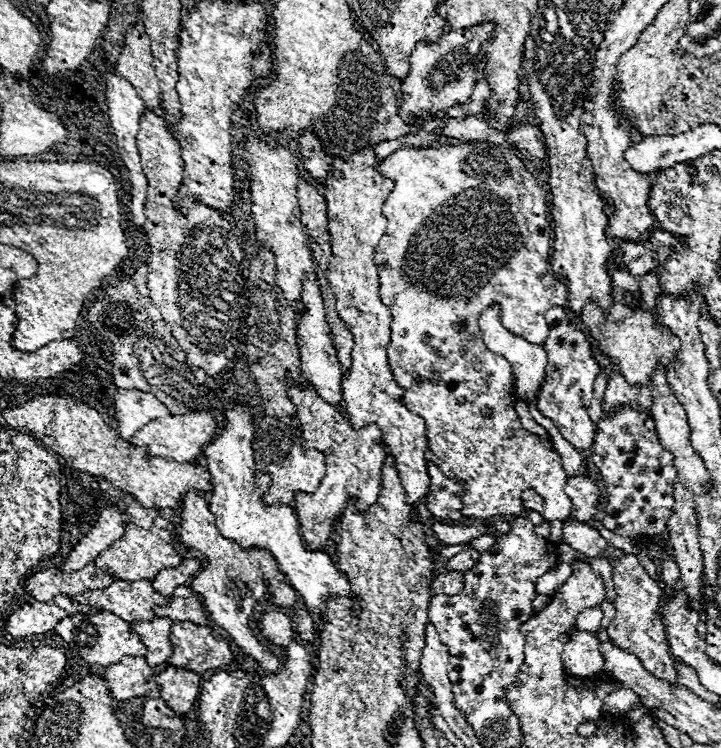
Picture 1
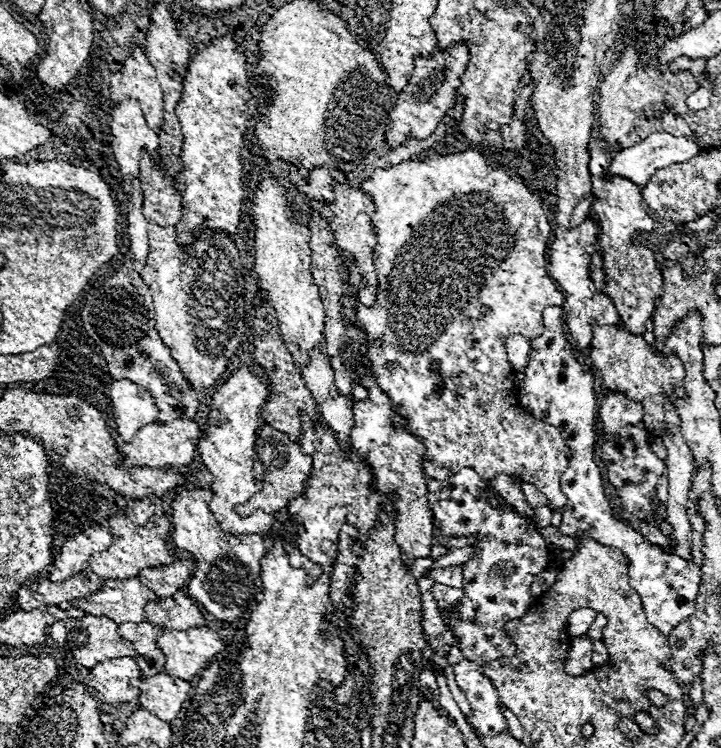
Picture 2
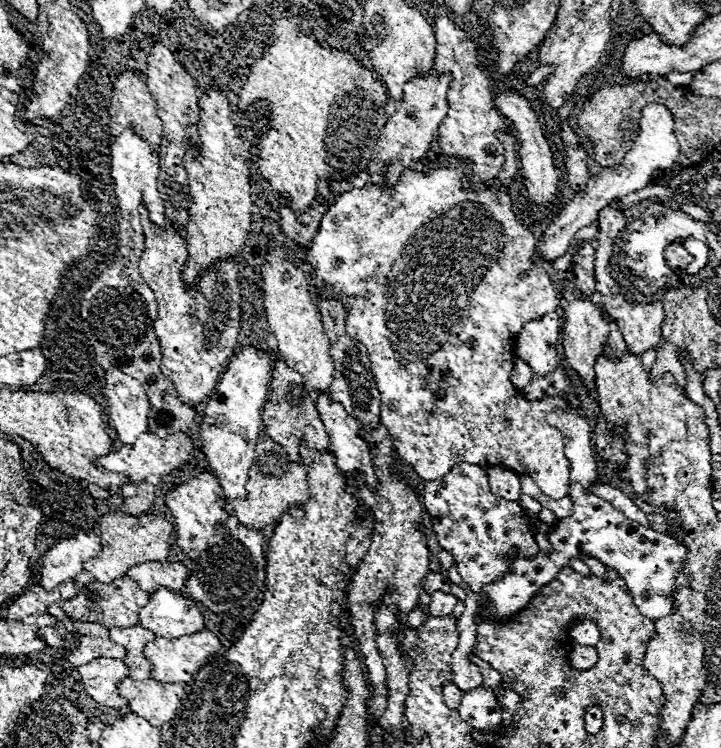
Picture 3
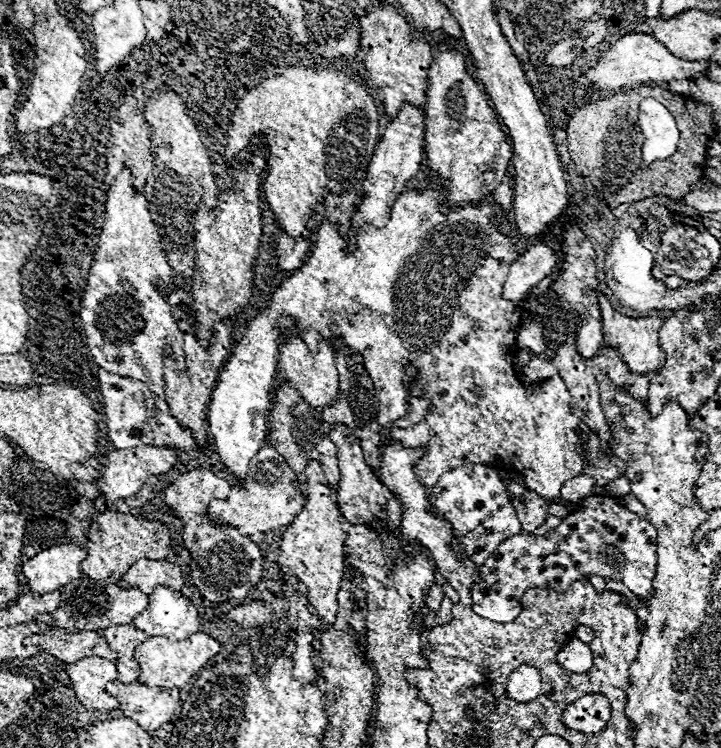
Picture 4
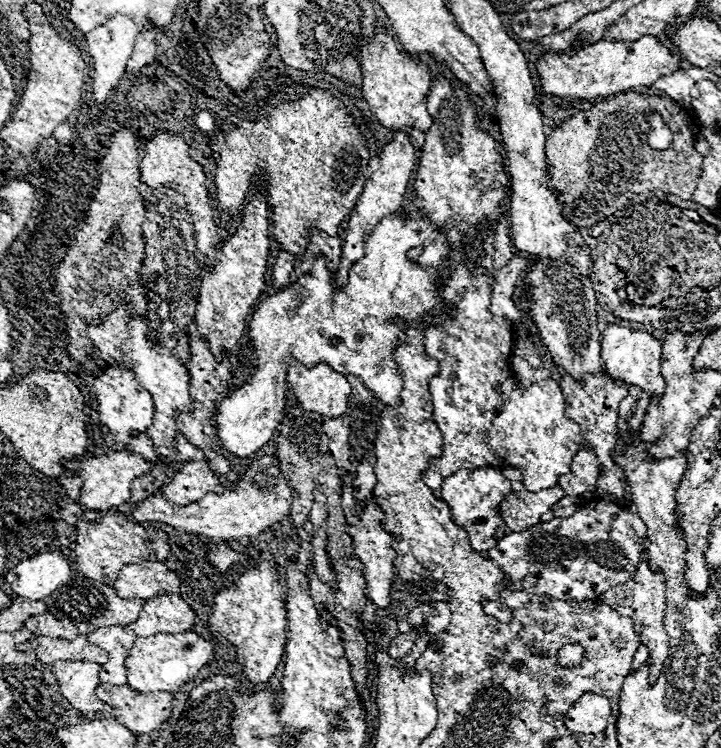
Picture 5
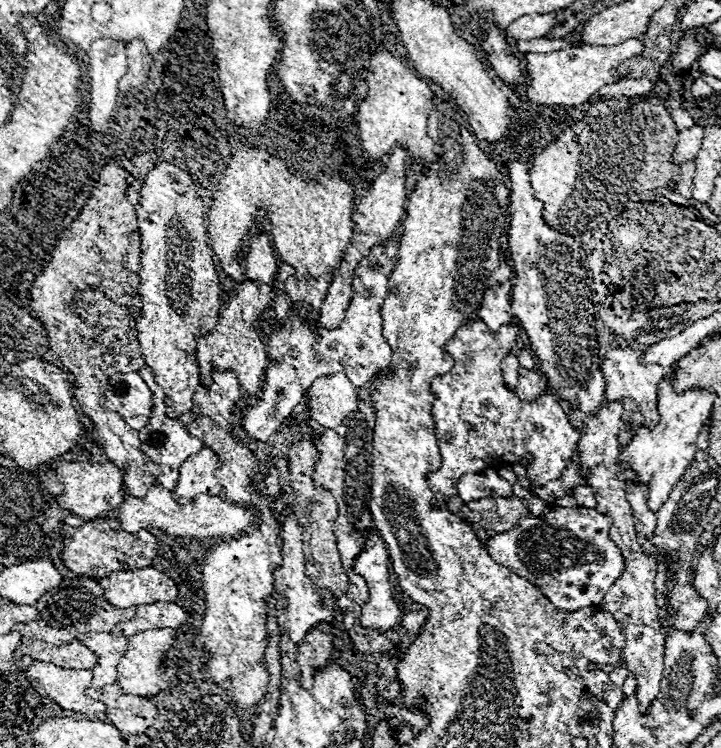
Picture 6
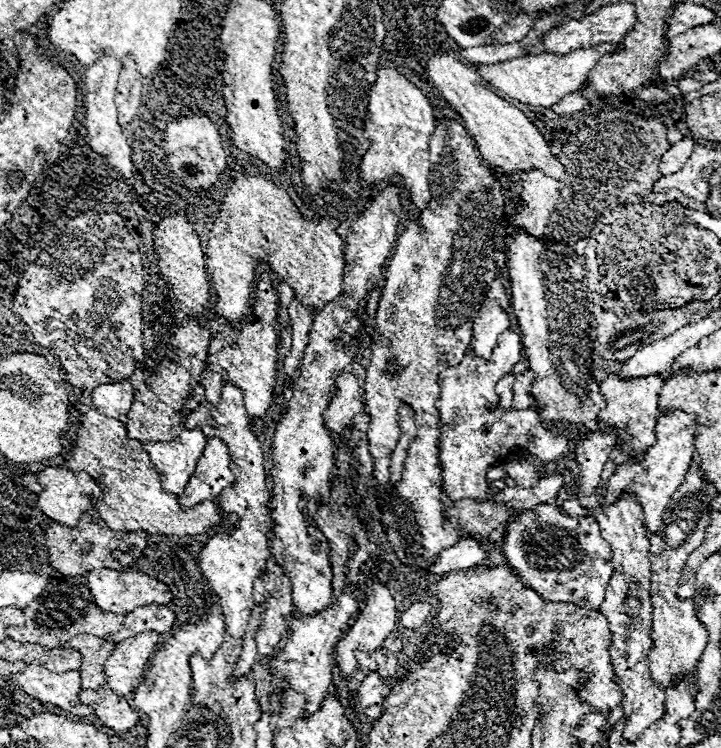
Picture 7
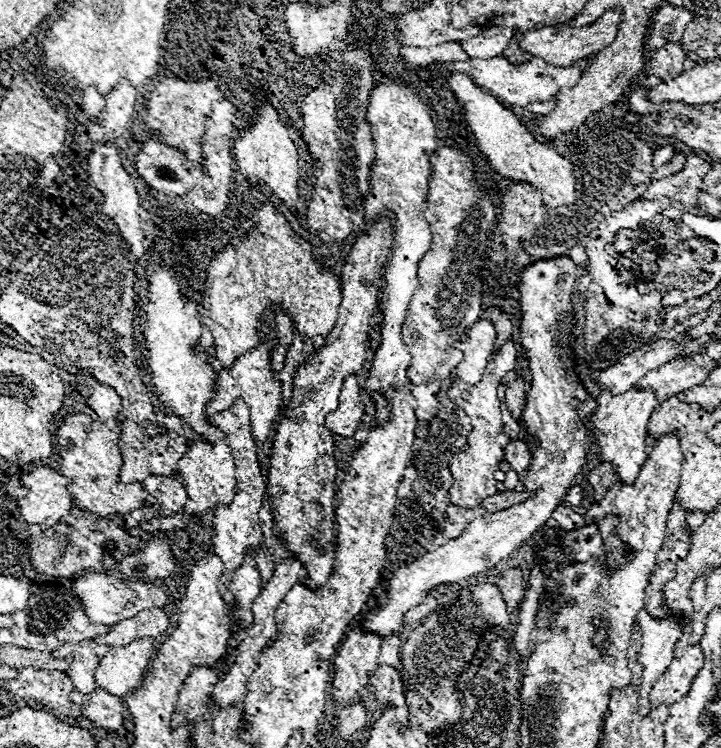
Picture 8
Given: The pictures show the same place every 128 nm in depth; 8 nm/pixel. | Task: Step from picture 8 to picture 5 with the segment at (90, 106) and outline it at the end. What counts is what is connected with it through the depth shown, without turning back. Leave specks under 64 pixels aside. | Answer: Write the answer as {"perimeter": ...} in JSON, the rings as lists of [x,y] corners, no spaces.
{"perimeter":[[[114,14],[108,22],[100,24],[96,30],[92,30],[86,40],[88,40],[88,52],[94,60],[94,98],[98,104],[102,104],[108,96],[108,92],[118,84],[118,80],[122,78],[124,70],[126,70],[126,62],[134,50],[134,42],[136,36],[140,34],[140,26],[122,14]]]}

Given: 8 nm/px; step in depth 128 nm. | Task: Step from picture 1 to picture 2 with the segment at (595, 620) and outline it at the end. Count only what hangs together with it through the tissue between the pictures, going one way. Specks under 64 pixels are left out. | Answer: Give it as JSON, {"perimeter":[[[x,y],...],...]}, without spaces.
{"perimeter":[[[580,608],[576,612],[570,614],[570,620],[568,620],[568,634],[570,636],[582,636],[588,632],[590,624],[596,620],[596,610],[592,608]]]}

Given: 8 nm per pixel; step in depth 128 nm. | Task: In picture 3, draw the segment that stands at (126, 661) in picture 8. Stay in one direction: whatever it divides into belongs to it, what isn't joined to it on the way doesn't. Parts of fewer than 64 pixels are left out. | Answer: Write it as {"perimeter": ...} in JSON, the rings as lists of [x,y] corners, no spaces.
{"perimeter":[[[200,630],[184,638],[164,638],[156,636],[154,642],[148,642],[144,648],[146,658],[152,662],[152,678],[160,682],[190,682],[202,664],[220,650],[220,640],[210,630]]]}

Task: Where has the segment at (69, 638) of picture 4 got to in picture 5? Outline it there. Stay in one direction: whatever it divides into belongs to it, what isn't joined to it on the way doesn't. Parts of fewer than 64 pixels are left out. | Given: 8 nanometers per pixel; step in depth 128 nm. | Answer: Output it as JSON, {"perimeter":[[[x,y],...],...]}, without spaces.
{"perimeter":[[[36,636],[18,646],[22,652],[34,650],[38,660],[44,664],[52,664],[56,660],[88,660],[104,664],[108,660],[108,652],[100,646],[90,644],[86,636],[76,636],[72,640],[50,638],[50,636]]]}

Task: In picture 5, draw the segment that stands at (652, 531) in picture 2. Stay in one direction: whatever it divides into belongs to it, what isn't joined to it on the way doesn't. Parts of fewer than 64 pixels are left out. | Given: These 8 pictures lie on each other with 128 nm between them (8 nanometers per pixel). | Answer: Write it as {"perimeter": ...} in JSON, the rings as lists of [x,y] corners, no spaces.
{"perimeter":[[[554,486],[552,490],[540,490],[536,494],[532,494],[528,490],[510,492],[504,498],[500,512],[512,532],[524,532],[530,526],[540,524],[540,516],[544,512],[548,512],[564,496],[566,496],[566,492],[560,486]]]}

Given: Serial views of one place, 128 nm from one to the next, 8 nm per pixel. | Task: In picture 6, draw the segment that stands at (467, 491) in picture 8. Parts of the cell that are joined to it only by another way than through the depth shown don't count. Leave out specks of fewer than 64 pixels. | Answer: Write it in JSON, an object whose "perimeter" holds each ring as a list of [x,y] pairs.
{"perimeter":[[[468,318],[458,330],[458,338],[446,342],[446,352],[452,356],[454,366],[448,374],[432,380],[432,392],[436,396],[432,416],[442,452],[440,470],[428,476],[428,486],[432,486],[434,492],[456,496],[452,494],[452,484],[456,484],[462,474],[516,464],[526,456],[532,456],[528,480],[530,492],[534,492],[536,486],[560,478],[574,456],[580,432],[568,422],[558,396],[548,388],[546,392],[545,388],[538,400],[526,402],[520,400],[516,392],[510,392],[502,378],[501,362],[510,354],[518,332],[520,328],[504,324],[494,334],[480,318]]]}

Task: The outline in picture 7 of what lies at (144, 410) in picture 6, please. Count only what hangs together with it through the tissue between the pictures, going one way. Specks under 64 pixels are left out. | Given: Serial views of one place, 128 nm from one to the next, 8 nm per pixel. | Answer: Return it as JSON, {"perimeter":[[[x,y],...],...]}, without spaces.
{"perimeter":[[[129,380],[113,384],[101,384],[92,392],[92,408],[98,408],[104,416],[128,422],[128,412],[134,404],[134,386]]]}

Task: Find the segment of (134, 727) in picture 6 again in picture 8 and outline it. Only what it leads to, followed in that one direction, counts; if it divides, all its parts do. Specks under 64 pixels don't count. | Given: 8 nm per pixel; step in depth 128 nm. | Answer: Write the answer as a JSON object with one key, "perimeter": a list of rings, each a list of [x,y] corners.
{"perimeter":[[[98,688],[92,694],[80,694],[80,692],[74,690],[70,694],[70,700],[96,726],[102,726],[102,728],[114,730],[114,732],[124,726],[126,704],[124,704],[124,700],[120,696],[112,696],[106,690]]]}

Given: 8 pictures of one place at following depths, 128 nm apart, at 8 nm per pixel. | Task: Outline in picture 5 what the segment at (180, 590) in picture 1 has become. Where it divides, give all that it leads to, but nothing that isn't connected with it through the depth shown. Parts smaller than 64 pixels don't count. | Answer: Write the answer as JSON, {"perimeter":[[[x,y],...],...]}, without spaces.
{"perimeter":[[[156,594],[156,598],[144,602],[140,618],[126,628],[136,636],[152,636],[158,632],[178,634],[192,630],[194,620],[194,610],[178,594]]]}

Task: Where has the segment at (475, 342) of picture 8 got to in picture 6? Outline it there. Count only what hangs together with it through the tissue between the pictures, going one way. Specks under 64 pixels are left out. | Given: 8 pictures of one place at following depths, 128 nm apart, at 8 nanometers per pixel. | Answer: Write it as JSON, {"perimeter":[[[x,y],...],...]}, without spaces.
{"perimeter":[[[512,276],[500,284],[500,286],[490,286],[484,292],[482,298],[482,308],[478,312],[478,316],[488,324],[490,330],[498,330],[502,324],[512,320],[512,312],[510,312],[510,292],[512,292]]]}

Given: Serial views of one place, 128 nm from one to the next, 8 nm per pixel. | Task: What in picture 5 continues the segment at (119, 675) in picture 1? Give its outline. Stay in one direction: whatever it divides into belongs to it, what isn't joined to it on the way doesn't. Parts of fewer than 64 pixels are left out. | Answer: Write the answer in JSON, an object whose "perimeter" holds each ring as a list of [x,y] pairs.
{"perimeter":[[[58,660],[52,664],[52,672],[56,674],[62,696],[70,704],[80,704],[80,712],[106,712],[112,708],[96,696],[96,688],[100,684],[100,664]]]}

